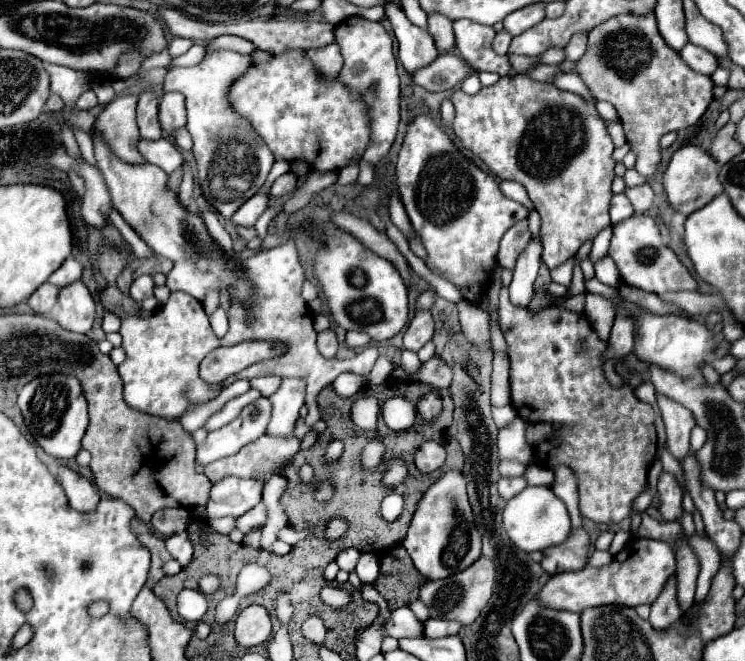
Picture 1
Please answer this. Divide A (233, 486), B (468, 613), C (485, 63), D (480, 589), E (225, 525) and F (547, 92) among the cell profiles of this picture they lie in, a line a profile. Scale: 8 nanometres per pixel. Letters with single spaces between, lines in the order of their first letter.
A
B D
C
E
F

